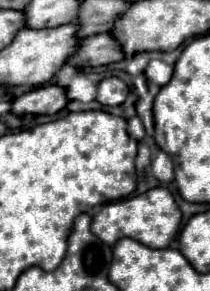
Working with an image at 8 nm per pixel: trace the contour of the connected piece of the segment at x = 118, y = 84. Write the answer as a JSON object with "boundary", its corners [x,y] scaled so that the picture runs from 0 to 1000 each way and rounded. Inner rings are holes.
{"boundary":[[[552,261],[495,268],[467,289],[467,337],[457,344],[495,364],[562,364],[600,344],[600,330],[610,330],[610,296]]]}

